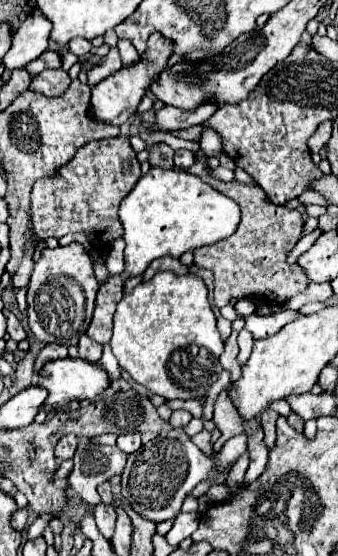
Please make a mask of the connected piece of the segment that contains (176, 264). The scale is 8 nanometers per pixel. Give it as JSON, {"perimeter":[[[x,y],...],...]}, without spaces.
{"perimeter":[[[158,258],[158,262],[152,262],[146,272],[144,272],[144,280],[150,280],[156,272],[160,270],[172,270],[174,274],[188,274],[188,266],[184,266],[178,258]]]}

